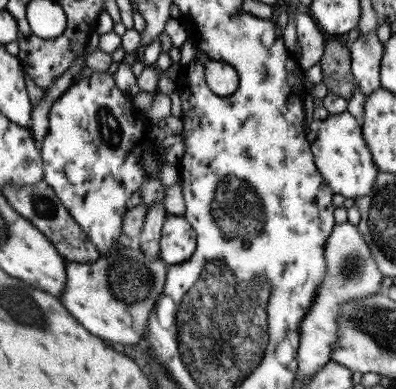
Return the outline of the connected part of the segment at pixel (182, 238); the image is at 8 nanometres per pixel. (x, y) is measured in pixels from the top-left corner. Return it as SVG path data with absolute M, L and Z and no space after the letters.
M166 214L159 237L159 258L168 265L185 262L195 250L195 231L183 216Z

